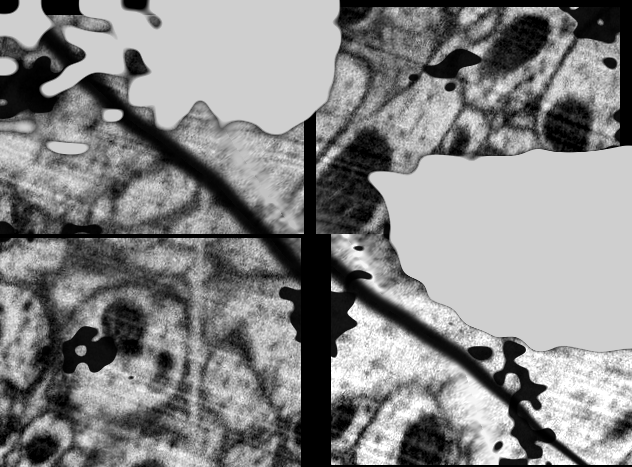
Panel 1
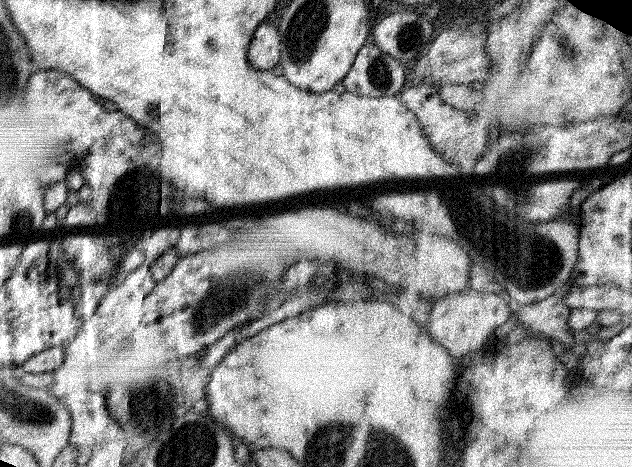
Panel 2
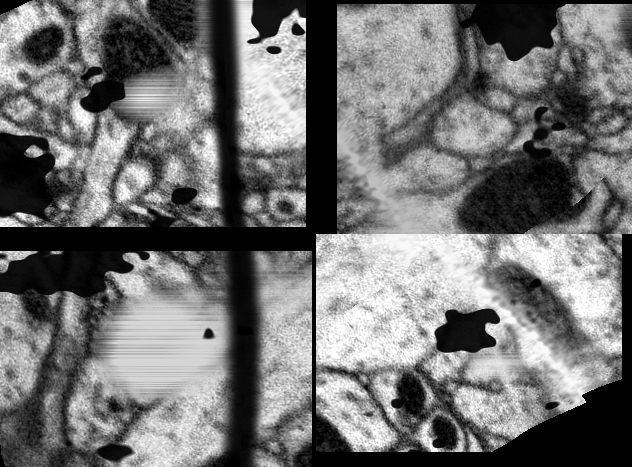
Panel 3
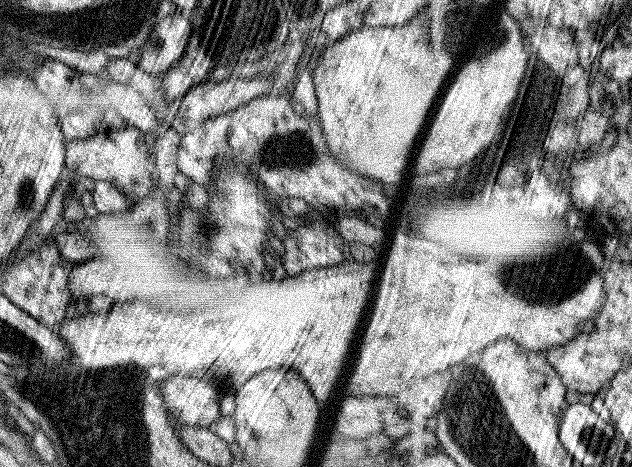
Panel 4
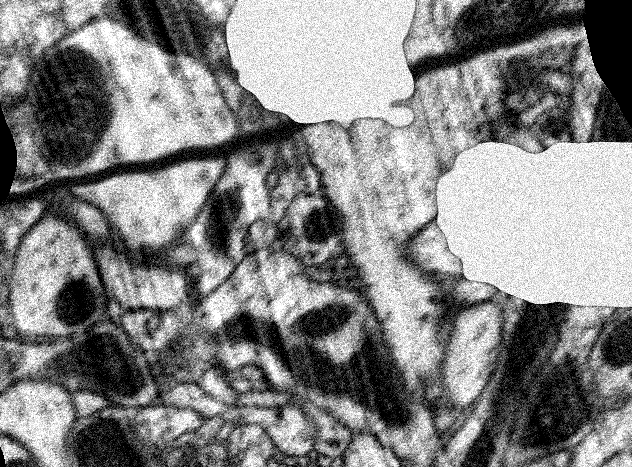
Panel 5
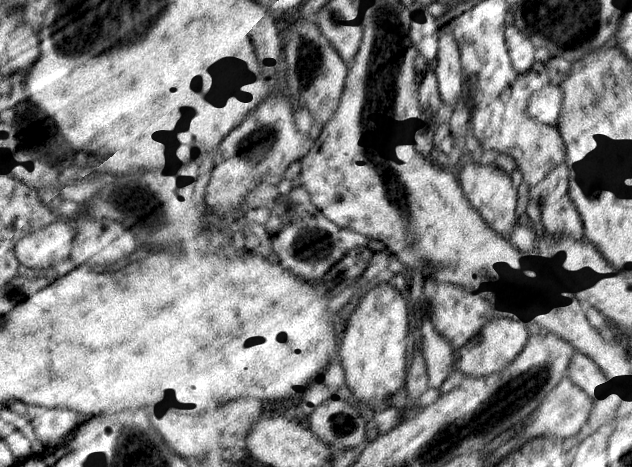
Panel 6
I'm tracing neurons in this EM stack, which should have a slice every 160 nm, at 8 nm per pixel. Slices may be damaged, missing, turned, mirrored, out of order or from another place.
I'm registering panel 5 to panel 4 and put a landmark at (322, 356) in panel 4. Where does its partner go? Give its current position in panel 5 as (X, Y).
(420, 215)

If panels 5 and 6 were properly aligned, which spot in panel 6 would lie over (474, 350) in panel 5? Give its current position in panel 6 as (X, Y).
(480, 358)

